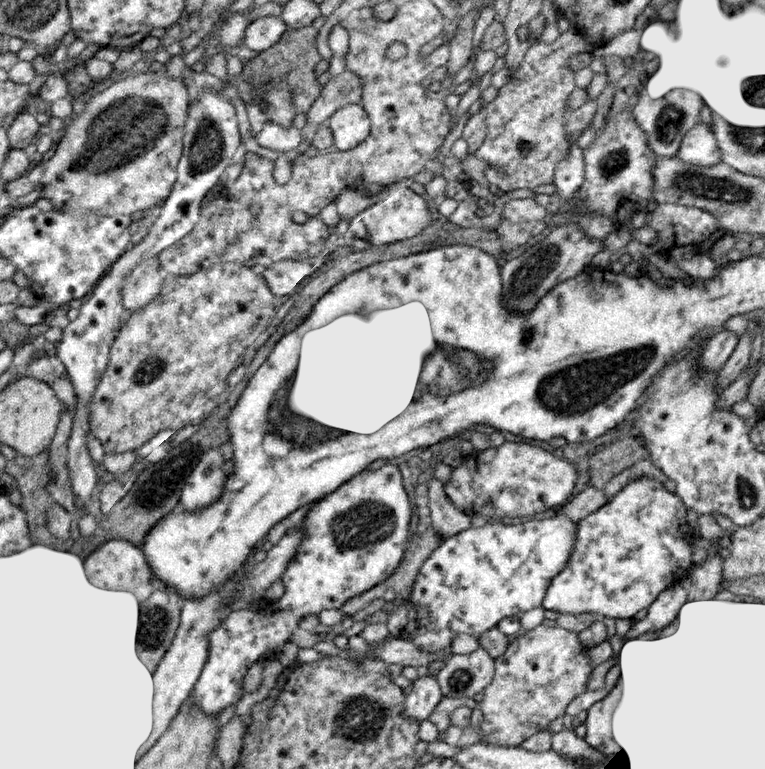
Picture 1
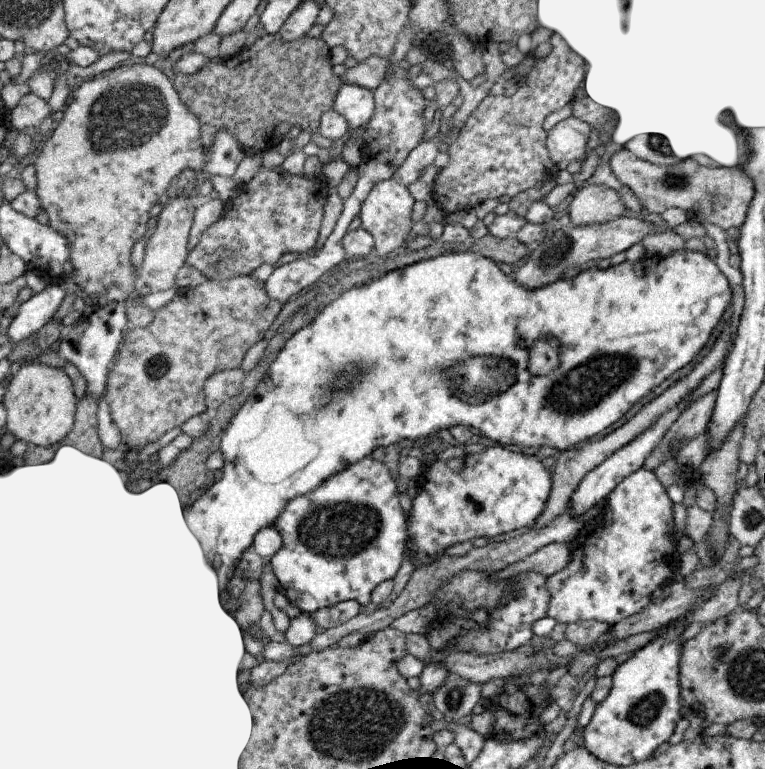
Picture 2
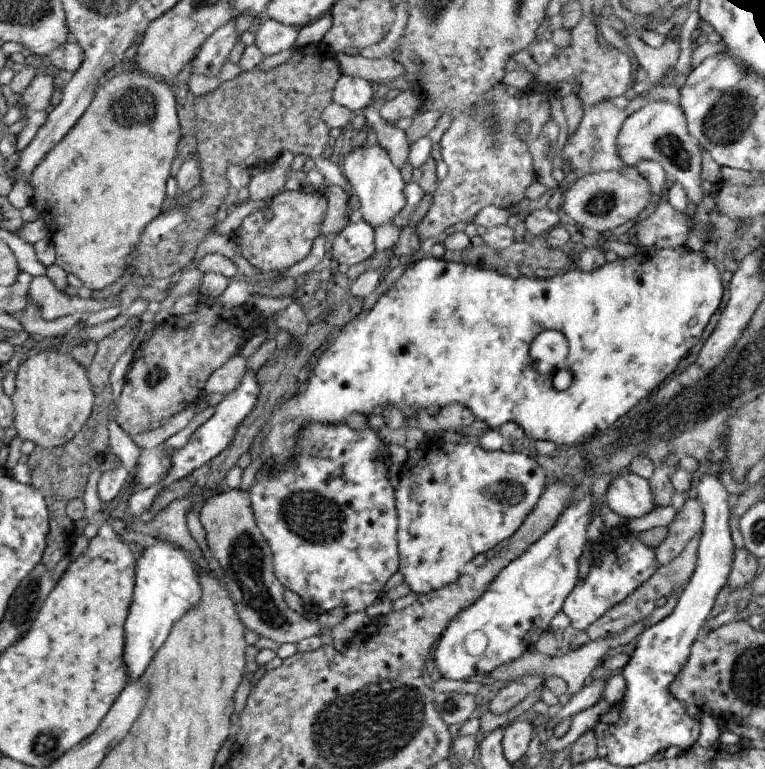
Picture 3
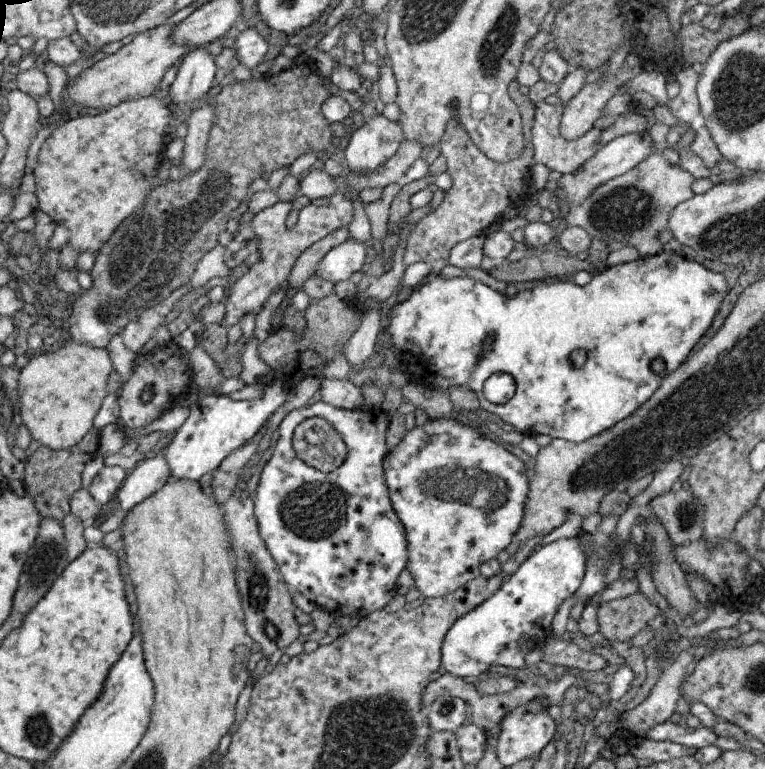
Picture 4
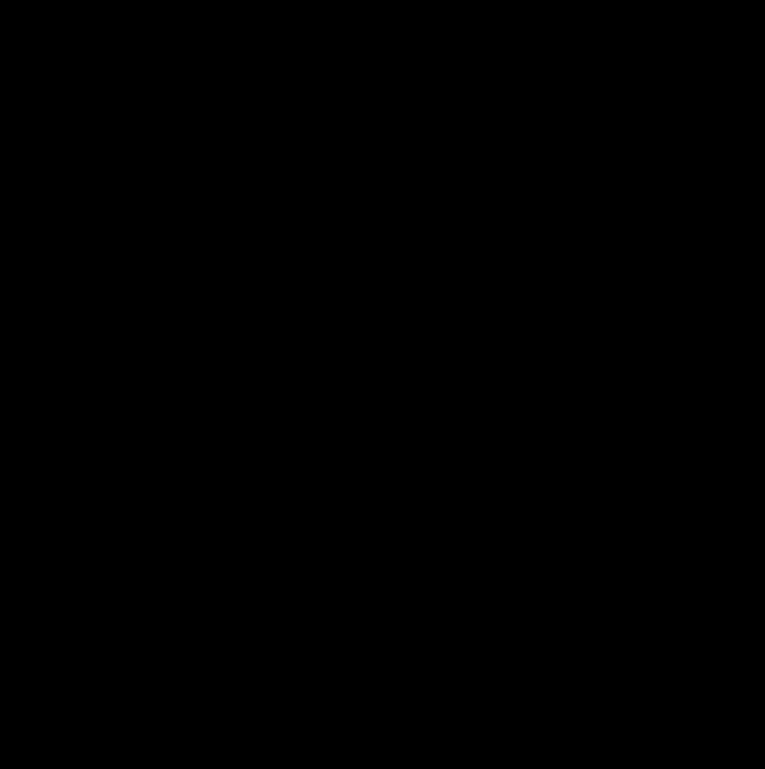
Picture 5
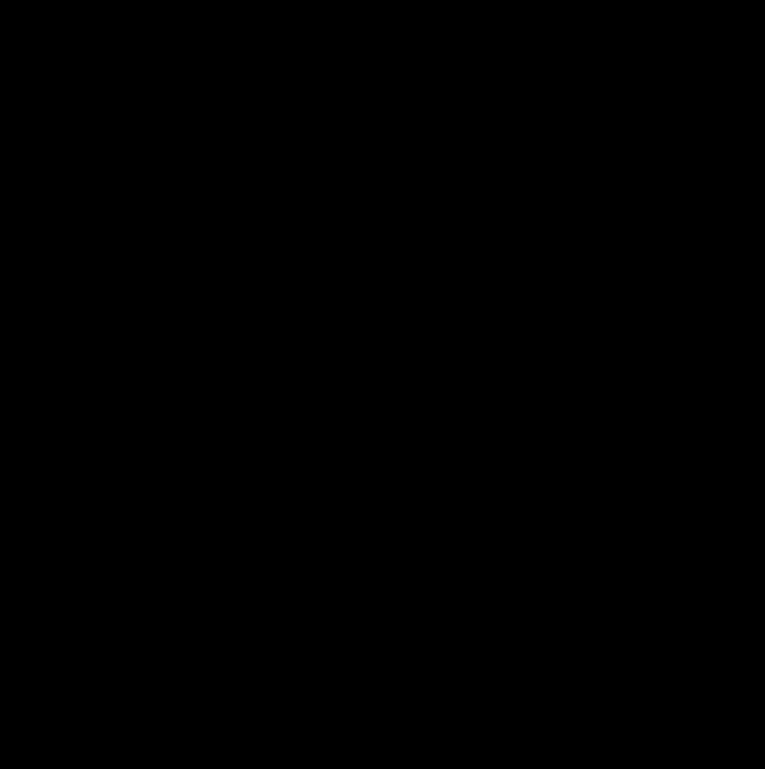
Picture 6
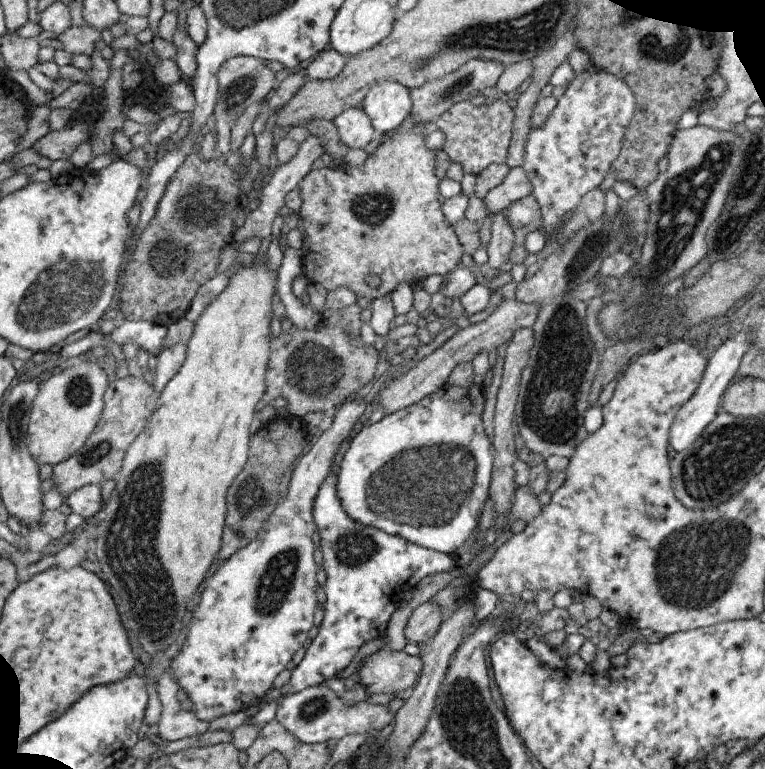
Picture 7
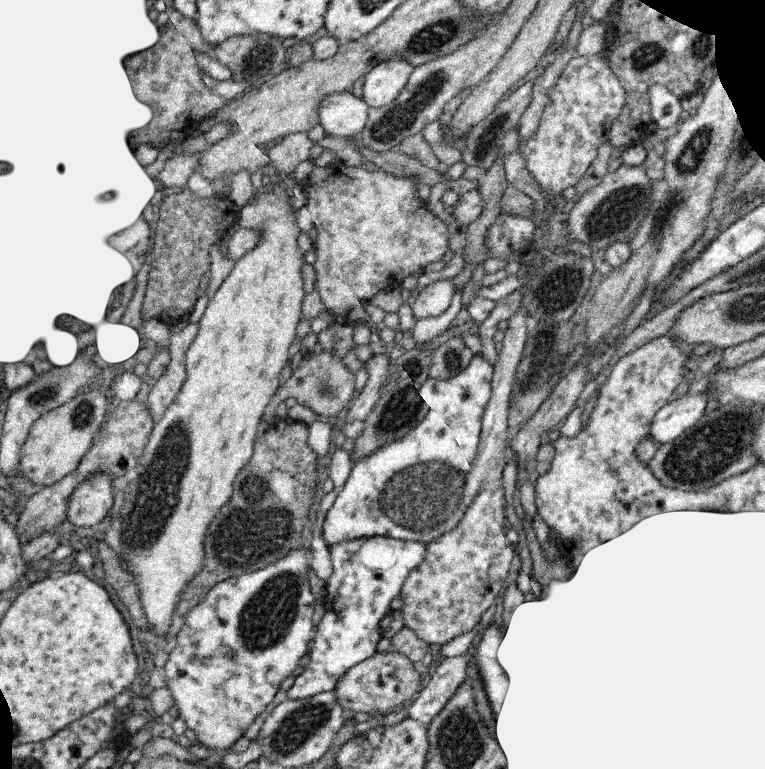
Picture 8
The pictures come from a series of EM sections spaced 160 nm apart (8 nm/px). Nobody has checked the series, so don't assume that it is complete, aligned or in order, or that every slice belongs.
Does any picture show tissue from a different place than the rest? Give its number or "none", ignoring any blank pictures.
none

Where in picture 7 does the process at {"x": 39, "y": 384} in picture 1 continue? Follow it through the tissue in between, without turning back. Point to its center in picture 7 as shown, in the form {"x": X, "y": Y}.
{"x": 67, "y": 407}

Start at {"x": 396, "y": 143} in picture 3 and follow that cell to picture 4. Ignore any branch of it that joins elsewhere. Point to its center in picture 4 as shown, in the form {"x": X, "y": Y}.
{"x": 377, "y": 212}

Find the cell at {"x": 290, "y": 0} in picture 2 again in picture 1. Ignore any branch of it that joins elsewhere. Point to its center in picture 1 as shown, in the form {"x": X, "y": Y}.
{"x": 260, "y": 34}

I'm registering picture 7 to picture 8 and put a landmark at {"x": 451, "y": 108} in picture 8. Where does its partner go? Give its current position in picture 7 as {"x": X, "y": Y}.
{"x": 457, "y": 117}

